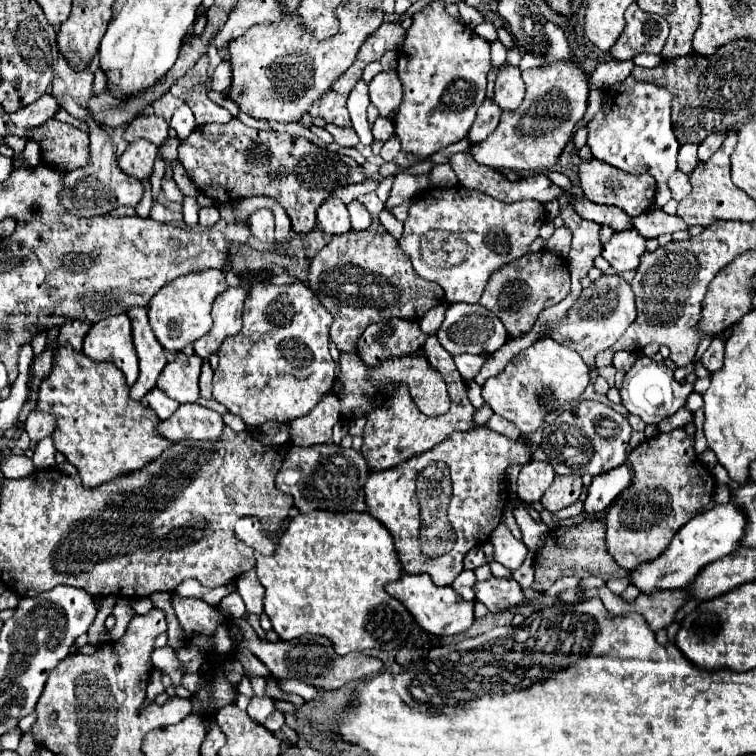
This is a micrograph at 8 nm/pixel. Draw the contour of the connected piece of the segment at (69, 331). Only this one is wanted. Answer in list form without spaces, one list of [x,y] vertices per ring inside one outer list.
[[[78,320],[64,322],[60,328],[60,334],[58,334],[58,344],[70,344],[74,350],[80,352],[88,330],[90,330],[88,322],[78,322]]]

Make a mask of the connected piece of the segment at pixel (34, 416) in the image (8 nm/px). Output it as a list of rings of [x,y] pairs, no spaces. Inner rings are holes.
[[[32,410],[26,418],[26,432],[32,442],[40,442],[54,432],[54,418],[40,410]]]

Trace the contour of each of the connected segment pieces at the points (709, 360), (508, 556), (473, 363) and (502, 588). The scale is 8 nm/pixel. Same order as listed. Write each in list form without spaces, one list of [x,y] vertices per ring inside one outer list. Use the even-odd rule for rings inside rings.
[[[714,338],[708,346],[708,350],[702,354],[702,360],[700,360],[710,372],[718,370],[724,362],[724,338]]]
[[[504,522],[494,530],[494,534],[490,536],[490,542],[494,544],[494,560],[500,562],[502,566],[514,570],[514,568],[520,568],[522,562],[526,560],[528,548],[524,546],[522,540],[516,540],[512,536],[512,532]]]
[[[454,354],[454,364],[458,368],[458,372],[462,374],[462,378],[470,380],[478,374],[478,370],[482,368],[484,364],[484,358],[478,358],[478,356],[472,356],[472,354]]]
[[[490,578],[488,582],[476,582],[476,600],[480,600],[490,612],[500,612],[508,606],[524,602],[524,592],[516,580]]]

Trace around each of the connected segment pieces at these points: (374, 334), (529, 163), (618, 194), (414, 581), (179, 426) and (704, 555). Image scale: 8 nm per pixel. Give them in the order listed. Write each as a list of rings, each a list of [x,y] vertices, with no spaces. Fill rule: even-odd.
[[[390,318],[364,330],[358,340],[358,354],[368,366],[376,366],[394,356],[416,354],[422,350],[426,338],[428,336],[422,334],[418,322]]]
[[[558,60],[556,64],[544,66],[544,68],[532,68],[524,70],[522,78],[526,82],[526,98],[522,106],[514,112],[506,110],[502,112],[498,128],[478,144],[470,146],[470,154],[476,162],[482,166],[494,168],[494,170],[512,170],[512,172],[522,172],[522,170],[550,170],[558,156],[564,152],[574,124],[584,116],[586,106],[588,106],[588,78],[582,72],[582,68],[576,62],[570,60]],[[524,116],[534,116],[538,126],[536,130],[528,130],[522,126]]]
[[[596,158],[590,160],[582,160],[580,164],[580,182],[582,182],[582,190],[584,196],[596,204],[614,204],[620,206],[624,212],[628,212],[630,216],[640,216],[642,212],[646,212],[652,202],[654,202],[654,194],[656,194],[656,180],[650,174],[642,174],[642,176],[630,176],[614,166],[606,166],[606,162],[598,162]]]
[[[402,574],[398,580],[386,584],[386,592],[398,598],[416,618],[418,626],[428,634],[452,636],[470,628],[474,622],[474,604],[460,604],[460,596],[450,586],[436,586],[428,574]]]
[[[182,404],[168,420],[158,422],[156,432],[178,442],[184,438],[192,440],[218,440],[224,422],[218,412],[208,410],[200,404]]]
[[[734,500],[728,504],[718,504],[708,512],[696,514],[670,542],[670,546],[664,550],[662,558],[656,558],[648,564],[642,564],[638,570],[630,574],[632,584],[640,588],[640,592],[652,592],[656,588],[666,590],[678,590],[690,584],[696,574],[710,562],[724,558],[726,554],[732,554],[742,546],[742,534],[746,532],[746,514],[742,506],[738,506]]]

